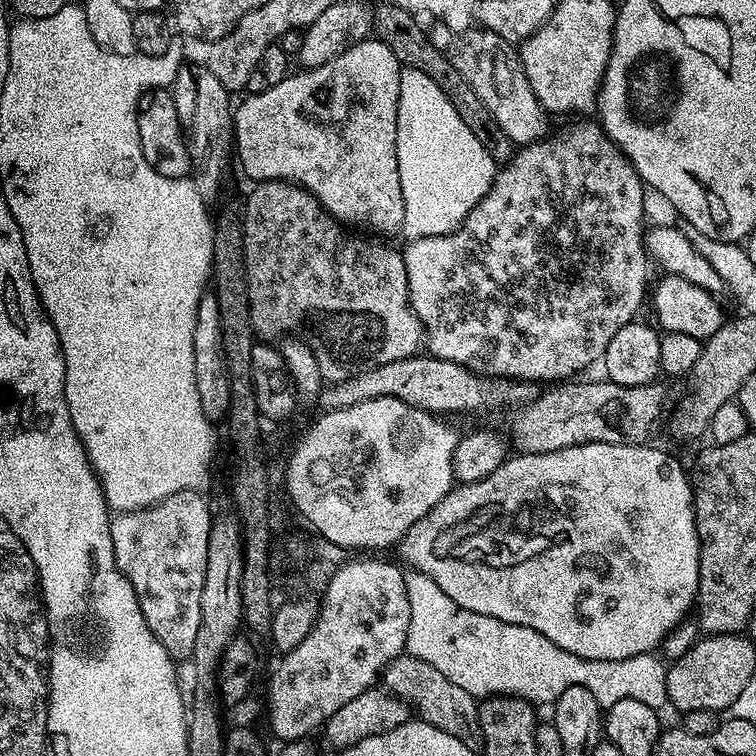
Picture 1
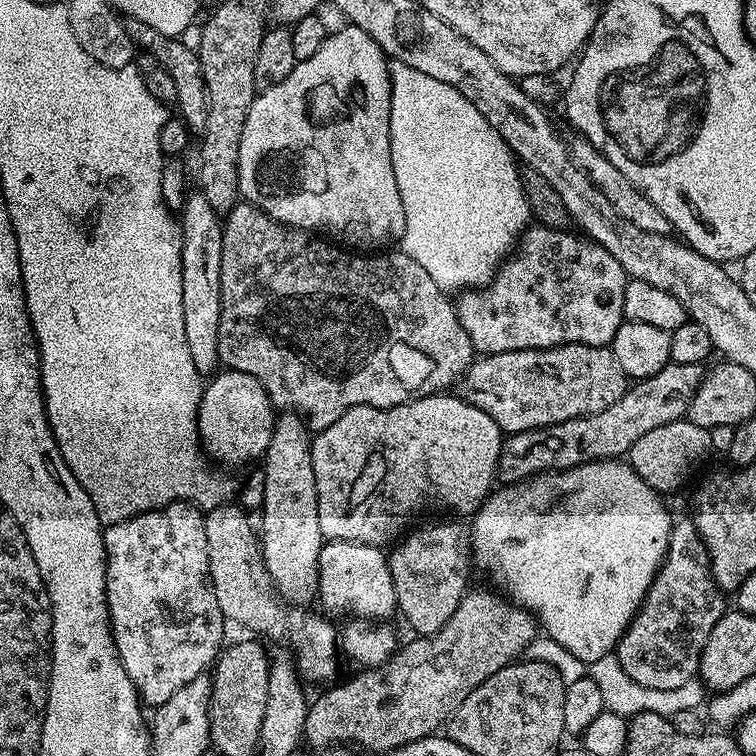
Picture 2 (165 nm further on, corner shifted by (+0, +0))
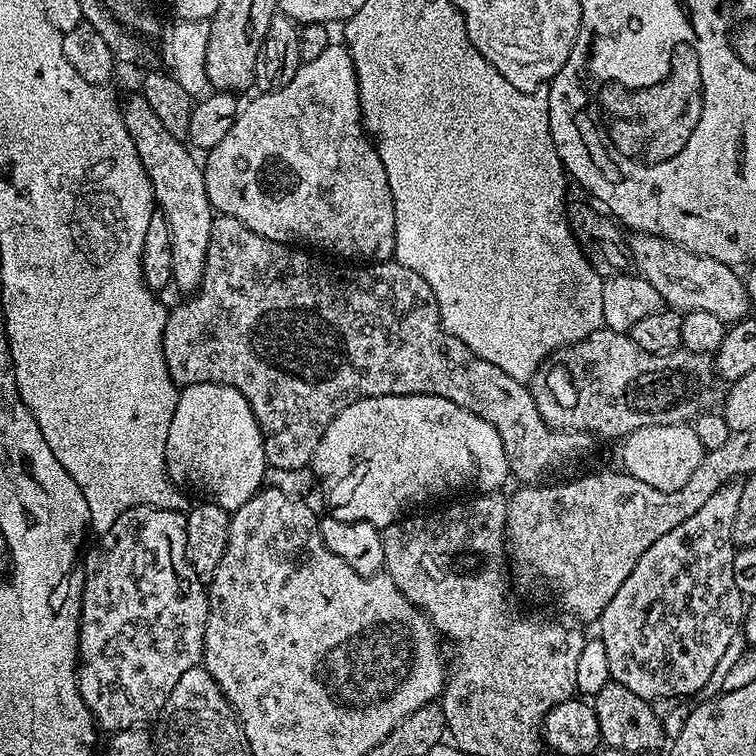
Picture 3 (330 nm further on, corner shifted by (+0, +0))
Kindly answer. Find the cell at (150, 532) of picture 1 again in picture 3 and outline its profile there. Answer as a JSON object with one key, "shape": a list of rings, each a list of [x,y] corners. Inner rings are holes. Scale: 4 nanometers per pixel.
{"shape":[[[139,504],[137,508],[131,508],[126,510],[123,514],[118,517],[114,522],[114,526],[110,526],[110,530],[99,533],[96,545],[88,552],[88,557],[83,557],[82,568],[84,564],[84,601],[80,604],[80,612],[78,619],[80,622],[80,634],[78,637],[78,664],[79,668],[76,674],[76,684],[80,688],[80,693],[82,694],[82,702],[86,702],[86,706],[90,711],[92,711],[92,719],[96,721],[97,725],[101,729],[105,728],[105,733],[111,734],[114,732],[121,732],[127,728],[135,728],[137,726],[143,725],[145,722],[143,720],[151,721],[153,718],[160,715],[160,712],[164,709],[164,703],[167,698],[170,697],[170,692],[174,690],[174,686],[177,685],[178,680],[185,674],[186,670],[190,670],[191,667],[199,665],[204,658],[204,635],[206,634],[206,622],[208,621],[208,590],[205,581],[198,578],[198,574],[194,570],[194,566],[190,561],[188,561],[188,543],[186,542],[186,526],[188,525],[185,513],[180,510],[166,510],[165,508],[155,508],[149,504]]]}

